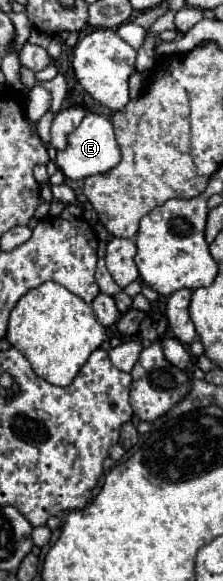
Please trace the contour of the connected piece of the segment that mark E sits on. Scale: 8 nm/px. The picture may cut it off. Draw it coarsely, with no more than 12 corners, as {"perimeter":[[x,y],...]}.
{"perimeter":[[89,112],[57,150],[65,178],[119,164],[111,120]]}

